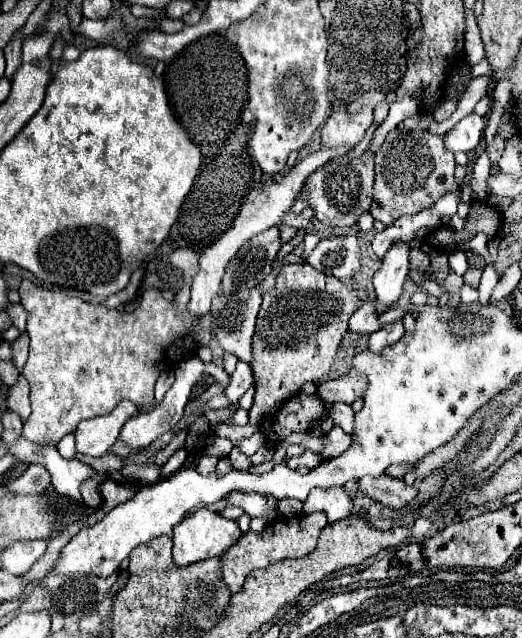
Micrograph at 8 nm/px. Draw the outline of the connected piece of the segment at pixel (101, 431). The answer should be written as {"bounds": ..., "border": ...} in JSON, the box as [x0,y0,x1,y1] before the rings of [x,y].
{"bounds":[75,401,139,457],"border":[[[121,401],[109,415],[81,421],[75,431],[77,451],[91,457],[101,457],[117,441],[123,423],[137,413],[139,413],[139,405],[131,401]]]}

